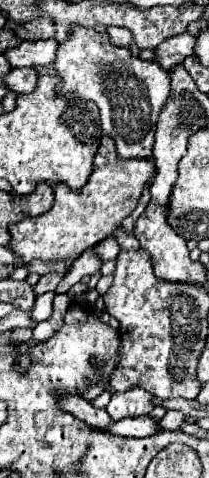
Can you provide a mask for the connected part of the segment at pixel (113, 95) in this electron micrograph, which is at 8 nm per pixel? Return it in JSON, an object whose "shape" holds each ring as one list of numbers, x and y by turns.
{"shape":[[74,25,70,39,58,47,54,67,62,79,58,85,60,95,66,95,68,85,74,85,72,91,76,91,80,99,94,101,98,105,100,127,116,141,118,157,152,157,154,127,170,95,170,77,160,63,142,61,134,57,130,49,112,45,108,33]]}

